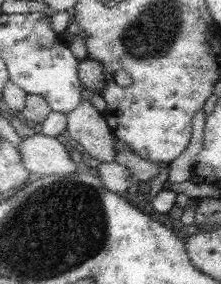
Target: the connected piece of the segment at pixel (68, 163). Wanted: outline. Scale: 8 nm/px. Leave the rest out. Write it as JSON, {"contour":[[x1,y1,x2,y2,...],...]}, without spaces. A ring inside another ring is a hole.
{"contour":[[28,131,19,143,18,154,26,171,39,177,68,175,76,169,62,143,48,135]]}

